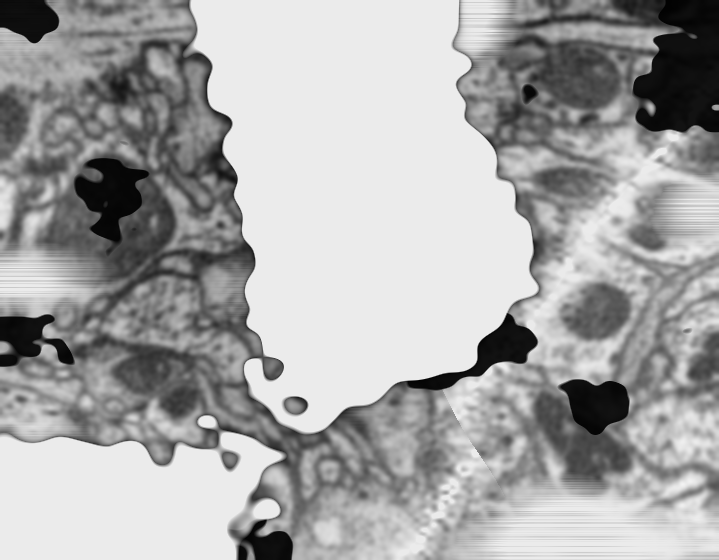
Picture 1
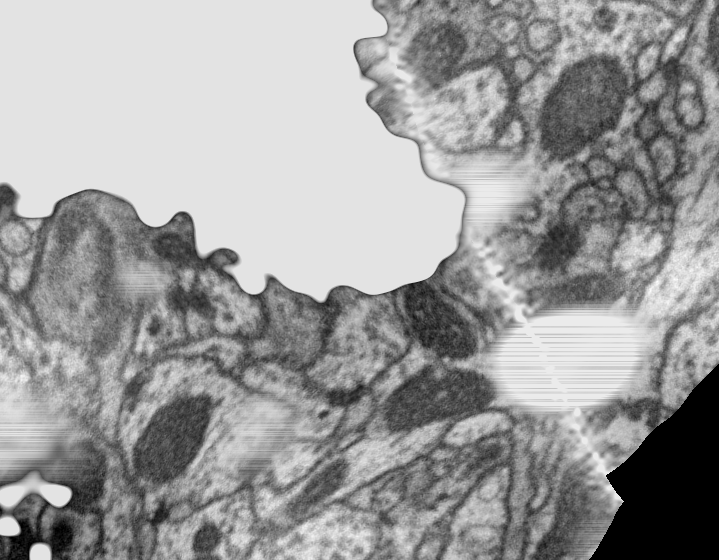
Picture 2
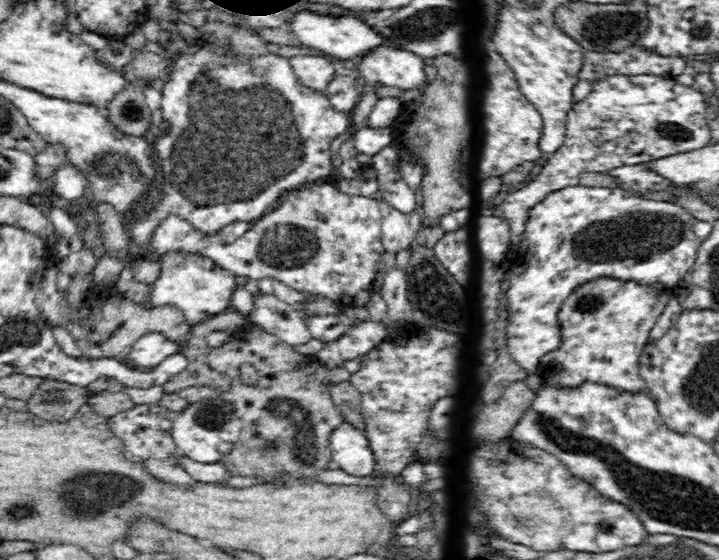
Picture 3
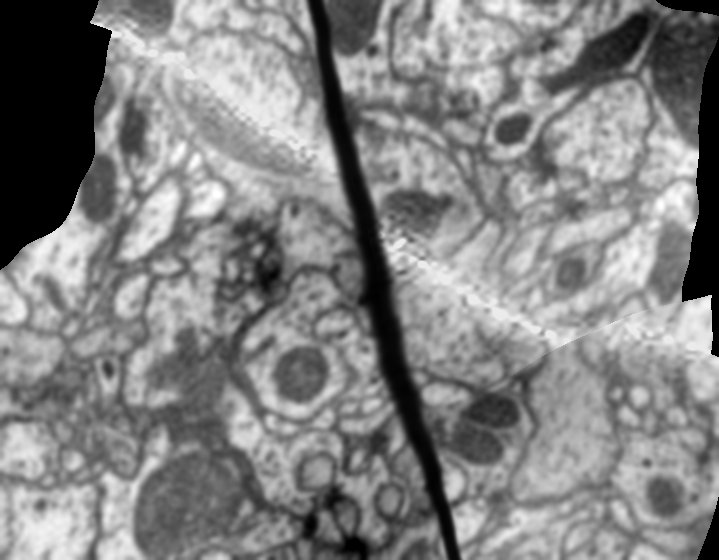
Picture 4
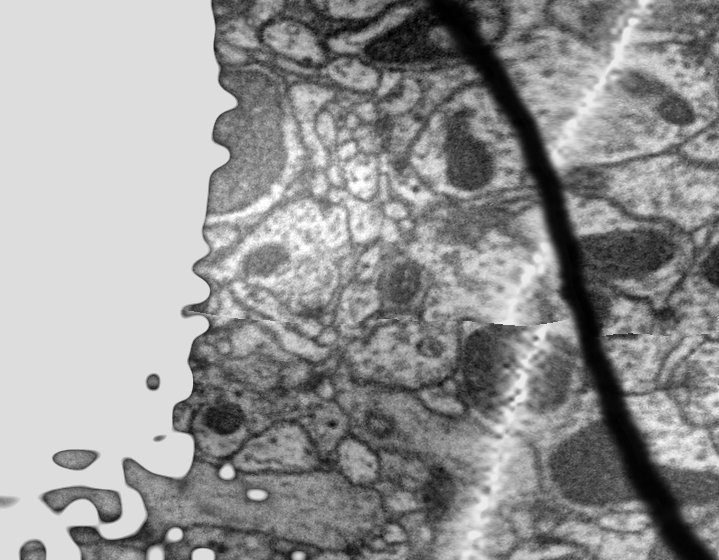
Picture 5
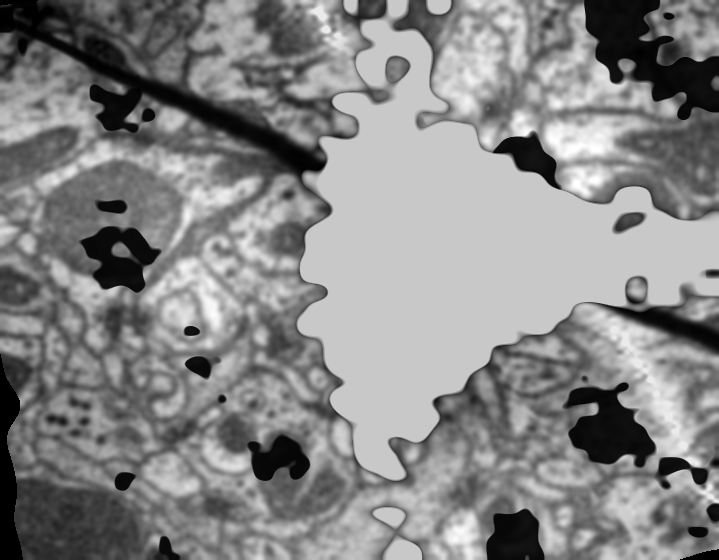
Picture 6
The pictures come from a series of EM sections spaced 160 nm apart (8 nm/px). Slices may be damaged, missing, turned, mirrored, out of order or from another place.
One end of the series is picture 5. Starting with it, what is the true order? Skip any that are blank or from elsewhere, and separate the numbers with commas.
5, 3, 4, 6, 1, 2

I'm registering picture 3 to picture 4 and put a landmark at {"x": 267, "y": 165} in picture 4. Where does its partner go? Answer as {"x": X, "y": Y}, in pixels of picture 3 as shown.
{"x": 456, "y": 129}

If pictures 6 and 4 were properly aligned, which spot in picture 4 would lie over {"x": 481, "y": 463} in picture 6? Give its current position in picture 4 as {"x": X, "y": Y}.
{"x": 510, "y": 279}

